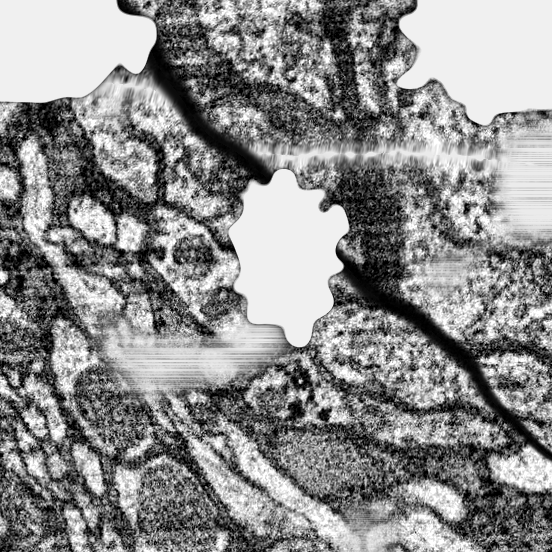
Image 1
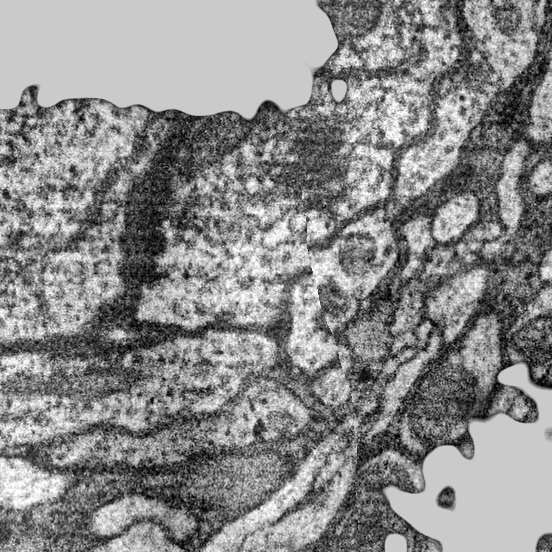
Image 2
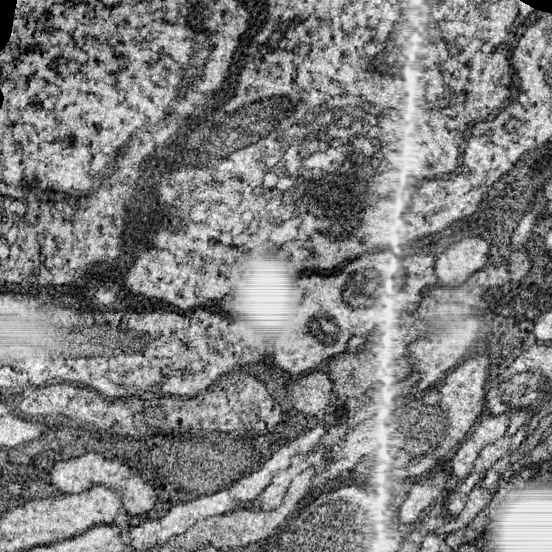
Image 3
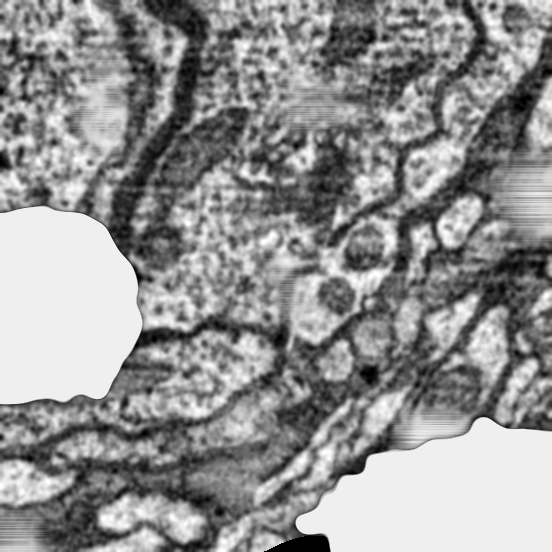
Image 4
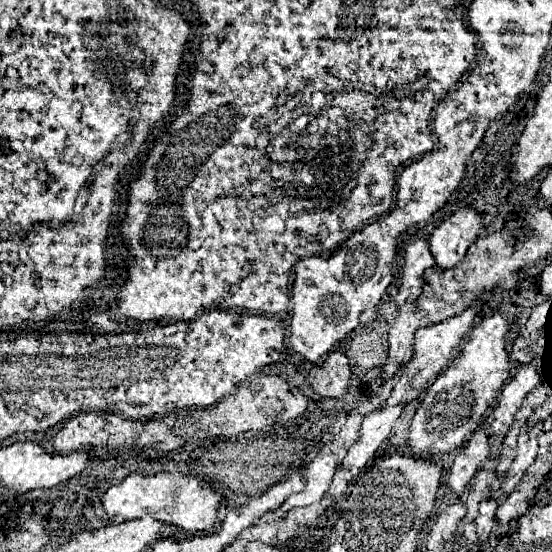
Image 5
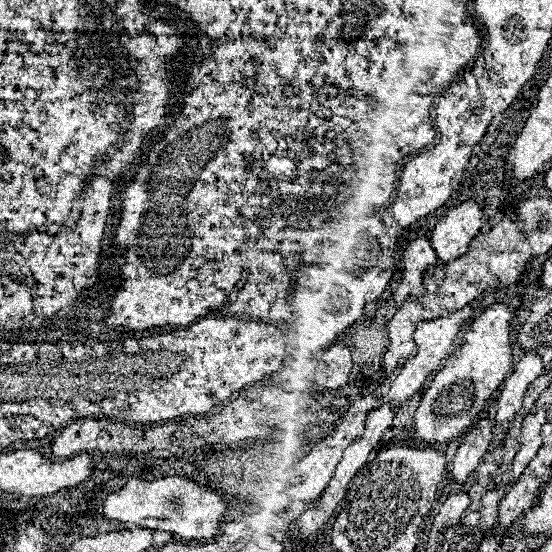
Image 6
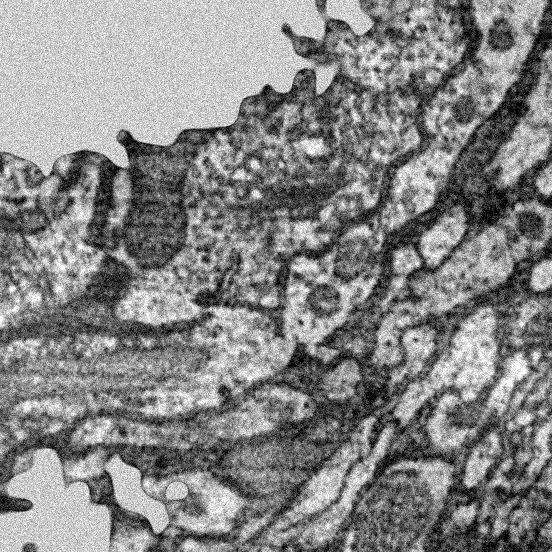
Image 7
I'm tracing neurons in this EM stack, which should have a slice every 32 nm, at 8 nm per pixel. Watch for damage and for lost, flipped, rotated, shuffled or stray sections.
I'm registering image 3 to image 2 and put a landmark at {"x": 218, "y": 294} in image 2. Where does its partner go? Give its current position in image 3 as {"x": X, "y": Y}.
{"x": 216, "y": 279}

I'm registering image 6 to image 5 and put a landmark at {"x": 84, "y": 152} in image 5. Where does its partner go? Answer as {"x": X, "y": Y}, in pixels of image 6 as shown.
{"x": 82, "y": 160}

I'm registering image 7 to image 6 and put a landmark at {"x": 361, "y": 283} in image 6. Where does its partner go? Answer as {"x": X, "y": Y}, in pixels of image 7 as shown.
{"x": 349, "y": 286}

